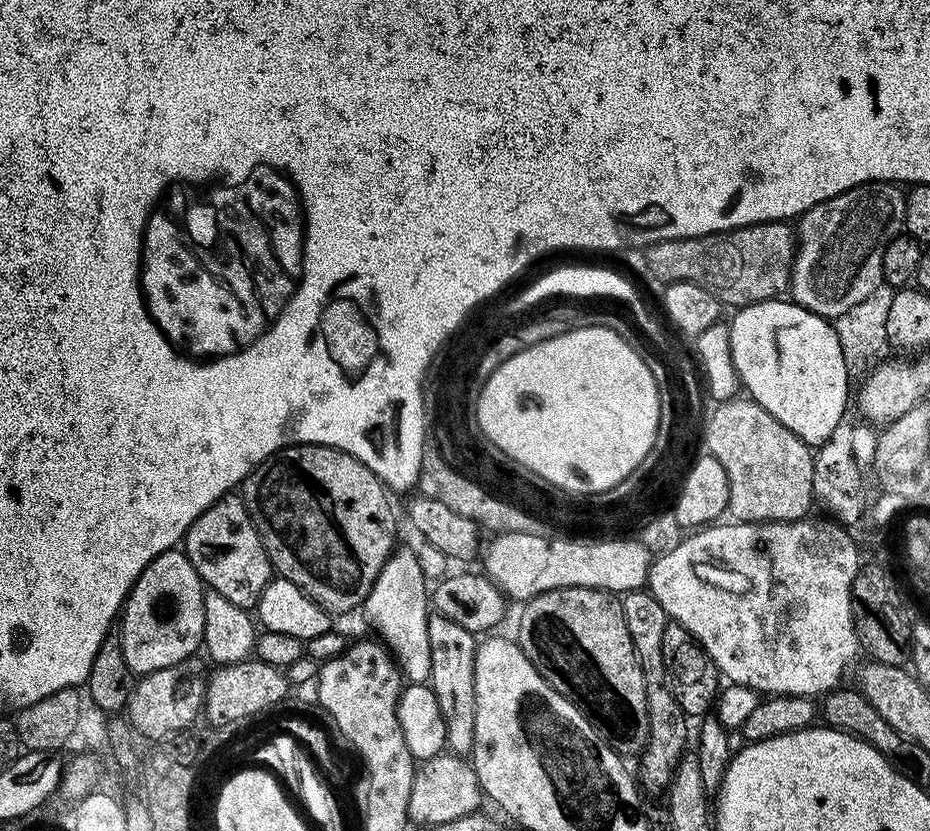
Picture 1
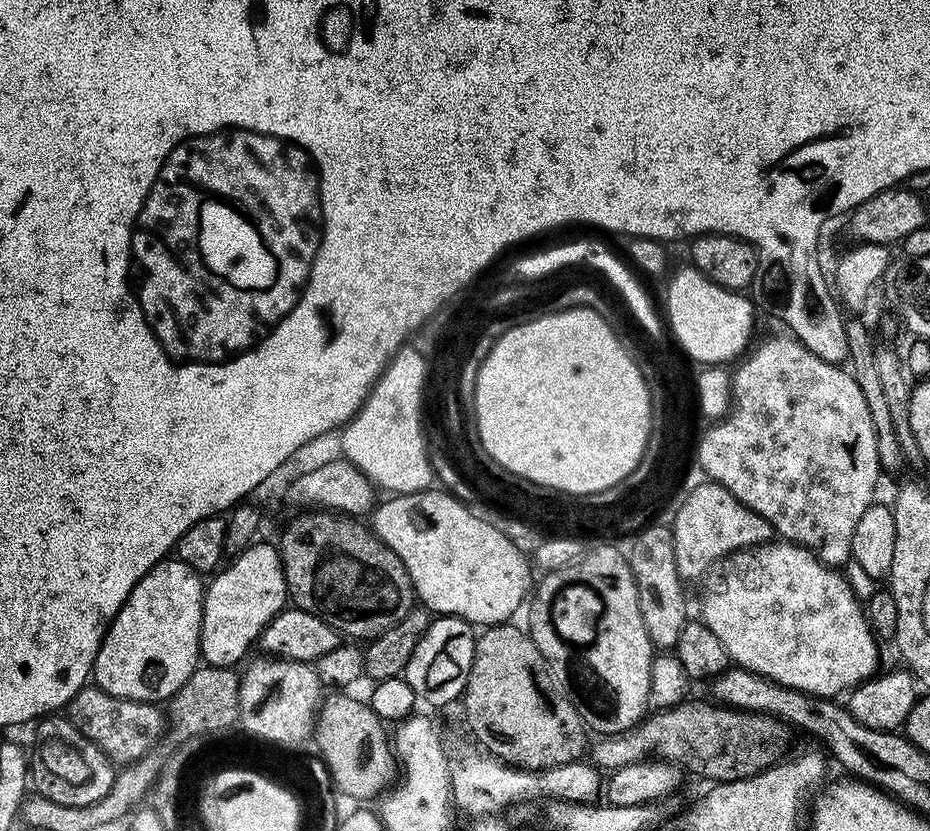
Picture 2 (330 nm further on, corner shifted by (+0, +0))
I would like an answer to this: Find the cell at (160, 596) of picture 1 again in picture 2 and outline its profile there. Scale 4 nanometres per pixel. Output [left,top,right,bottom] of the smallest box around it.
[92,558,206,702]

